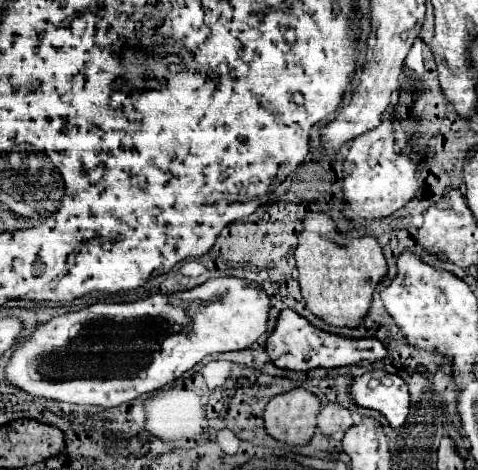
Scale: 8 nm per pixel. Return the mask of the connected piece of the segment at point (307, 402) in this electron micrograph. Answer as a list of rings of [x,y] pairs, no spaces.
[[[294,388],[268,402],[264,428],[274,440],[290,446],[306,446],[316,432],[318,412],[320,400],[304,388]]]

